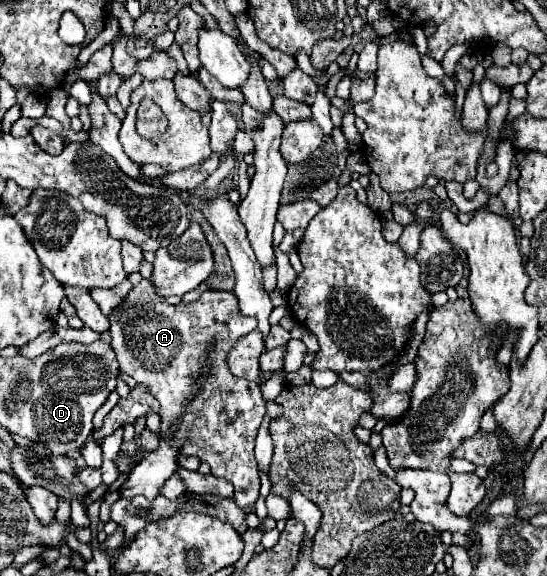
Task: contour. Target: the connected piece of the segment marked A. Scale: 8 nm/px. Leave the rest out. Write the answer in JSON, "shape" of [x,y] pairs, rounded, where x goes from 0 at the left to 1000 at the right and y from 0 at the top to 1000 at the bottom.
{"shape":[[[371,505],[364,519],[349,526],[305,530],[302,523],[239,533],[203,557],[203,602],[218,627],[218,644],[239,651],[254,668],[291,696],[294,759],[324,790],[356,790],[386,811],[386,821],[415,832],[426,845],[426,870],[437,880],[466,877],[473,863],[473,811],[463,793],[466,755],[484,724],[481,689],[470,665],[422,651],[415,637],[415,616],[433,599],[437,585],[466,571],[466,554],[441,547],[437,519],[426,505]]]}

